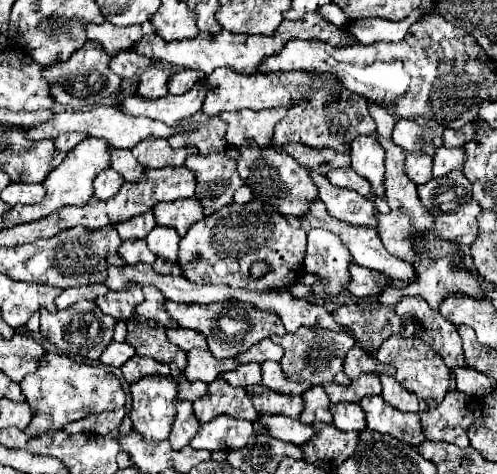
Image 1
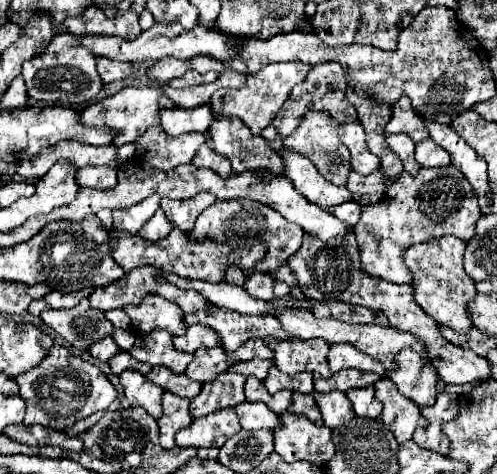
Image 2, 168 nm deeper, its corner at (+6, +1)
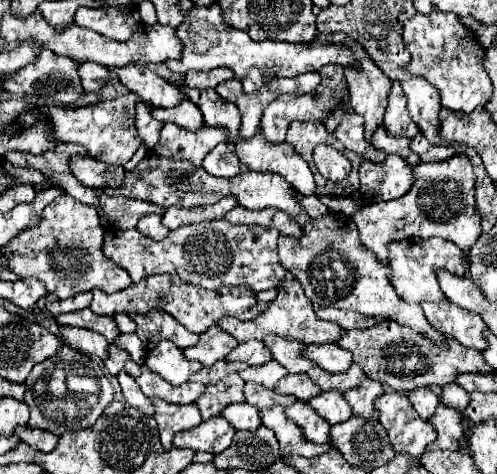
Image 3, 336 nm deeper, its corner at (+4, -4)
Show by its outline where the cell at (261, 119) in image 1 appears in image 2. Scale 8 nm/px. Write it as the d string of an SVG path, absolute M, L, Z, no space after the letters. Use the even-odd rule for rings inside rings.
M292 61L292 63L272 63L272 65L264 67L262 71L250 75L248 83L240 91L218 89L212 95L212 99L210 99L212 111L214 111L214 115L238 117L252 131L252 135L260 135L260 131L272 123L272 119L276 117L276 111L290 97L294 85L302 83L306 79L306 75L308 75L310 69L312 67L308 63L296 63L296 61Z

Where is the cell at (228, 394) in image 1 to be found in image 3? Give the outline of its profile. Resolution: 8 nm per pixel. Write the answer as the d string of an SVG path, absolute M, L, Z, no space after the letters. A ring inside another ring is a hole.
M234 374L226 376L220 382L206 386L204 394L198 398L198 408L202 414L202 420L210 420L212 416L218 416L228 404L238 404L244 402L244 380Z

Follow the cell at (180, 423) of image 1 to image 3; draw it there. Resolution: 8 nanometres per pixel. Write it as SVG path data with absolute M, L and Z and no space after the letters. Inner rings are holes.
M152 400L156 412L154 412L154 420L158 422L158 432L160 432L160 444L170 450L172 448L172 438L176 432L182 430L190 430L194 428L198 422L202 422L198 406L196 404L170 404L164 400Z

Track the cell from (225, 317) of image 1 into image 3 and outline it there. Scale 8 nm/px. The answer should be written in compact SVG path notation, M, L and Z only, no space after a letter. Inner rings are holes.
M286 272L282 284L278 286L278 296L270 302L270 308L266 308L262 314L258 314L254 320L250 322L240 322L240 320L222 320L220 324L222 330L230 332L238 342L246 342L250 338L262 340L266 334L278 334L278 336L294 336L294 340L302 342L302 344L324 344L324 342L338 342L342 336L342 328L334 322L324 322L320 320L314 310L310 300L304 294L302 284L290 274Z

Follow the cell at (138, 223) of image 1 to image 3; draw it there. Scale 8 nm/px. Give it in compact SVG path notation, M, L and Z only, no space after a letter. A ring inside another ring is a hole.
M102 188L96 190L98 200L100 200L100 210L106 216L106 220L122 230L128 228L136 228L140 216L144 214L160 214L164 212L162 206L150 204L150 202L142 202L142 200L132 200L132 198L124 198L124 196L108 196L104 194Z

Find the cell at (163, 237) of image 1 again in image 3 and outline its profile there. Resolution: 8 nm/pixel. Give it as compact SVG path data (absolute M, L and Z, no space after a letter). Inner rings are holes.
M146 214L138 220L138 226L136 226L142 234L146 234L148 238L154 238L154 240L162 240L168 236L168 228L162 224L162 218L158 214Z

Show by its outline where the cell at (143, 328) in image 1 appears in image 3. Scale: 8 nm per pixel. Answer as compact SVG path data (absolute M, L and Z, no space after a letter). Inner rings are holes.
M162 340L152 352L148 352L146 366L174 386L188 382L188 378L202 368L200 362L186 360L182 350L178 350L170 340Z

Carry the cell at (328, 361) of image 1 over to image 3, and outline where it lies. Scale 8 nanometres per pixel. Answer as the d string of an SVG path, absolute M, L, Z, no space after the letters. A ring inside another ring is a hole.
M264 336L264 344L266 348L272 352L274 360L280 362L288 372L292 374L302 374L308 372L314 364L310 364L310 360L306 360L302 356L304 344L292 338L284 338L284 336Z

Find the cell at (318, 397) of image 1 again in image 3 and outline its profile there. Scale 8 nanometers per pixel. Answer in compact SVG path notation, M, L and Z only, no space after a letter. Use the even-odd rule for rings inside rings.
M296 400L290 408L286 408L286 416L302 428L304 440L316 444L330 444L330 424L318 416L306 402Z

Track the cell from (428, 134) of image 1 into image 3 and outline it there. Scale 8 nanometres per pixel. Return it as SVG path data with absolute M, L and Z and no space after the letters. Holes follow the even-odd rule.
M398 80L392 82L392 90L388 96L388 106L386 106L386 114L384 114L384 124L386 124L388 132L394 132L394 136L414 138L420 132L420 128L410 118L410 112L406 106L406 96L404 96Z

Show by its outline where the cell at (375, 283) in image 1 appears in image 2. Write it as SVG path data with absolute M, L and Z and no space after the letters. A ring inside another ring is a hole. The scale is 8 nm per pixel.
M452 165L442 169L420 169L416 177L404 171L400 179L388 187L386 197L388 201L384 203L362 207L362 219L354 227L362 271L372 277L396 285L410 285L412 273L404 263L404 253L410 245L440 239L444 235L470 241L476 235L474 225L480 217L478 199L468 179L464 179L464 173Z

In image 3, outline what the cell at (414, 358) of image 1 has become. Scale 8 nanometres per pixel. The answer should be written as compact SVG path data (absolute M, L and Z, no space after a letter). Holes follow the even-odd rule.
M416 388L416 390L410 392L408 398L410 398L414 410L420 414L422 420L428 420L434 414L436 406L440 404L438 396L432 390L428 390L428 388Z

